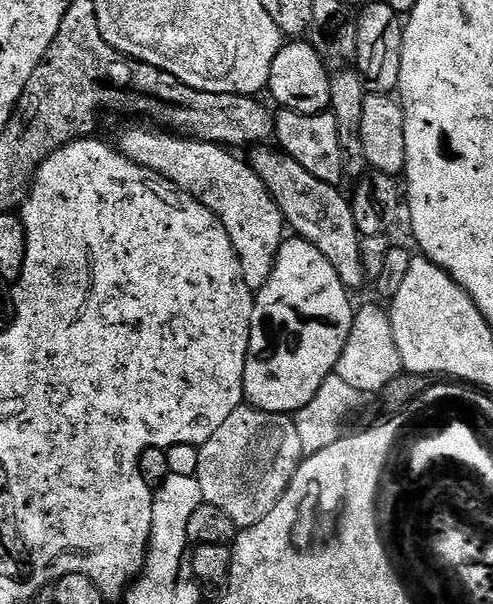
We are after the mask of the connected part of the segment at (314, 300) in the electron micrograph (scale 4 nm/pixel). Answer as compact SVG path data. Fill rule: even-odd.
M298 236L288 237L277 252L269 280L255 294L249 352L245 360L245 376L241 380L242 397L256 410L270 414L294 415L295 411L305 408L305 404L317 396L317 388L335 373L345 340L349 340L353 320L357 317L357 310L351 307L351 298L341 284L341 276L333 272L333 264L329 264L313 244Z

